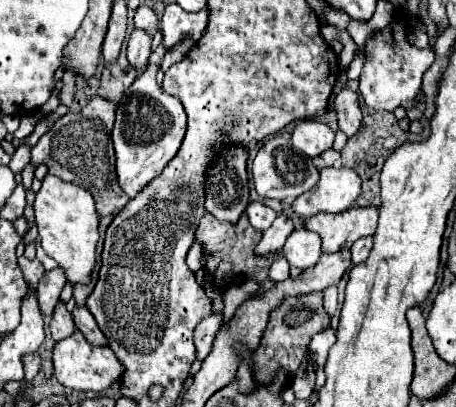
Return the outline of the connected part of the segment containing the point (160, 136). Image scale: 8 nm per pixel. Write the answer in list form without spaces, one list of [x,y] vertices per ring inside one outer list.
[[[148,65],[146,71],[134,79],[116,109],[116,123],[112,129],[112,143],[116,151],[116,175],[120,189],[132,199],[136,197],[154,177],[158,177],[168,161],[178,153],[184,133],[186,115],[182,103],[164,93],[156,83],[160,65]]]

